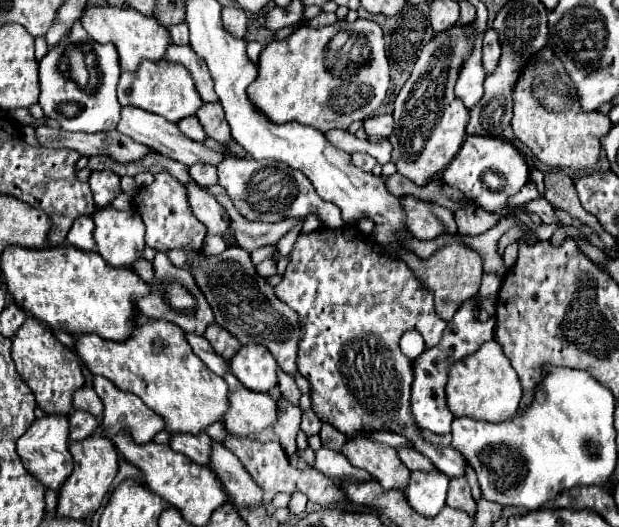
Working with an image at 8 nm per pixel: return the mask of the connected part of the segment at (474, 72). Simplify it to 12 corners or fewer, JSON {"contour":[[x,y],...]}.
{"contour":[[481,45],[463,65],[455,93],[471,109],[483,97]]}

